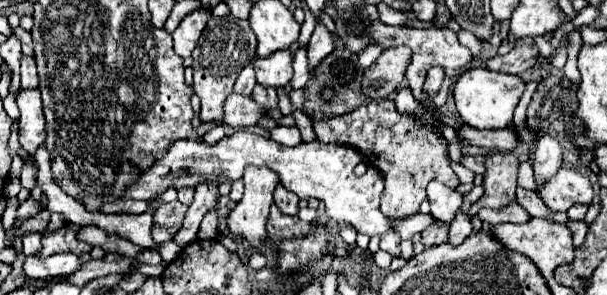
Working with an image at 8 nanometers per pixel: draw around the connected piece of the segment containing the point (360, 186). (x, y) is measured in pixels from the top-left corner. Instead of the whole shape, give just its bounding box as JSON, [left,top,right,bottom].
[127,130,439,240]

